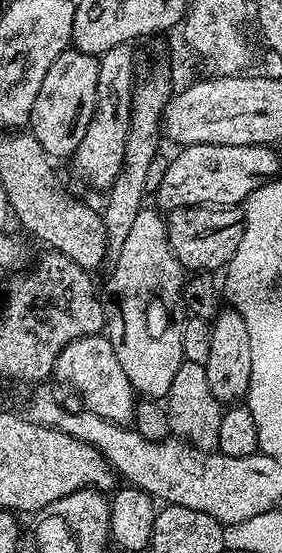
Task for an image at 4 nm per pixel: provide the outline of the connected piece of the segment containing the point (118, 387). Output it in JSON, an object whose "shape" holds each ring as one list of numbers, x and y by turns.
{"shape":[[102,333,78,338,68,344,55,361,54,381,64,382,83,397,82,405,105,420,126,426,135,421,137,395,129,384,129,376,117,361,113,344]]}

